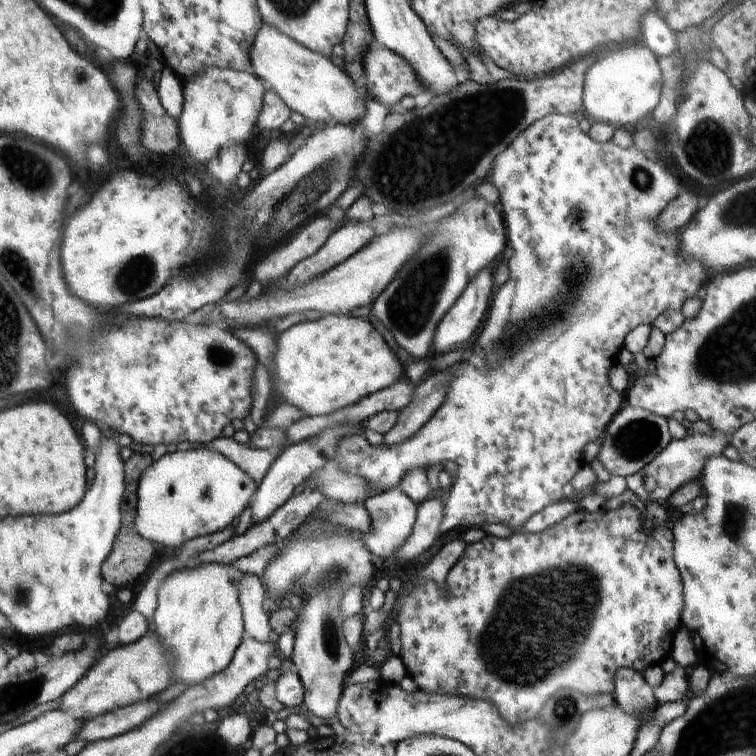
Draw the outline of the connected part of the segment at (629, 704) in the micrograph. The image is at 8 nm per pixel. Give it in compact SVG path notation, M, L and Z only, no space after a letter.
M620 668L614 678L613 698L624 712L642 712L658 704L653 688L636 670Z

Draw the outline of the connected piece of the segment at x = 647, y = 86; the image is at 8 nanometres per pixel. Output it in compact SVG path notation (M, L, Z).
M641 42L608 52L584 70L584 110L600 123L633 130L643 125L658 106L664 76L658 58Z

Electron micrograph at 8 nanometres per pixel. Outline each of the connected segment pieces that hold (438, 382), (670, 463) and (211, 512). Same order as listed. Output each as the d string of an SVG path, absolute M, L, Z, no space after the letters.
M442 370L438 374L431 372L426 380L420 381L410 406L400 410L398 421L384 436L384 446L393 446L404 440L410 440L436 414L446 394L448 394L448 370Z
M711 430L710 434L689 431L689 435L682 440L670 440L668 445L642 471L628 476L625 480L627 489L631 490L645 502L666 502L677 489L692 480L700 479L701 472L710 456L722 456L724 448L729 445L728 436L724 432Z
M202 448L166 453L140 474L134 527L160 550L178 551L188 540L233 526L250 504L258 481L258 475L238 468L220 452Z

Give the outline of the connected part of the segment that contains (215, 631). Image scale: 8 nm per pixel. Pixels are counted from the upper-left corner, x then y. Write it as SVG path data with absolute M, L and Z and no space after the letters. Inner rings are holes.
M234 563L224 564L202 564L196 568L175 569L160 584L158 588L158 607L154 612L154 634L158 636L160 644L164 646L164 652L172 656L172 680L184 682L190 685L203 683L216 676L218 672L228 668L232 662L235 651L242 641L242 634L246 629L243 620L242 608L238 602L238 590L243 573L234 566Z

